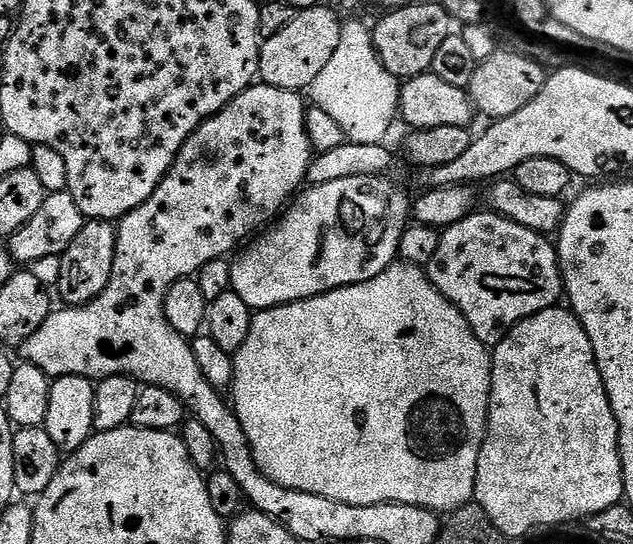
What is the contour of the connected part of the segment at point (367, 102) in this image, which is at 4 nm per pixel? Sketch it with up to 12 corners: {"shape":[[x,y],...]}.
{"shape":[[369,24],[341,26],[310,99],[353,143],[384,143],[401,84]]}

